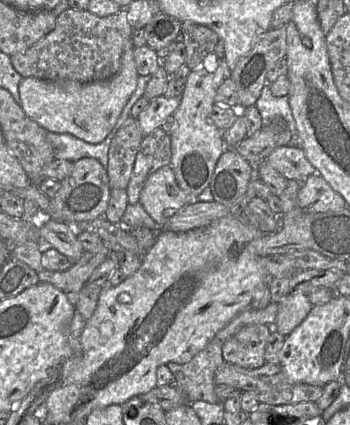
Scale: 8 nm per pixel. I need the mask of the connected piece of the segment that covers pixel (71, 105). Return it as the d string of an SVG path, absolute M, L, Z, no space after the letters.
M131 38L124 46L120 70L108 80L80 82L23 78L19 83L19 95L24 112L47 131L71 134L90 144L101 143L114 128L137 87L139 75L134 59L134 48Z

